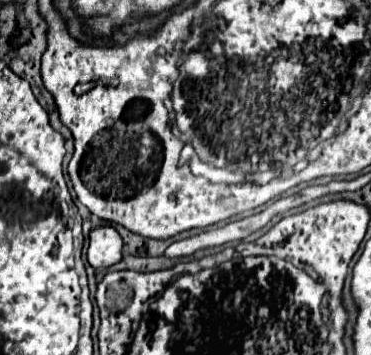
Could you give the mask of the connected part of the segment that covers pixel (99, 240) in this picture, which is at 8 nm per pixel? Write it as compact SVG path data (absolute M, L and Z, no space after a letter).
M112 226L94 228L90 232L90 246L88 246L88 262L92 268L102 270L110 268L122 260L122 238Z

